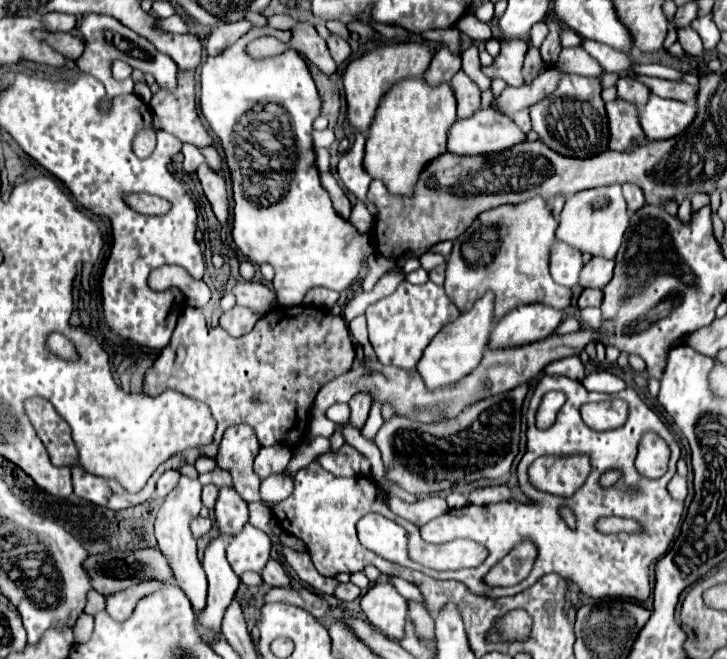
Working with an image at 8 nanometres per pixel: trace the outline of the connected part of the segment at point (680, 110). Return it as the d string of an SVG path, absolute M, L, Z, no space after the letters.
M650 96L648 104L640 112L640 126L648 140L674 138L690 126L696 112L696 104Z

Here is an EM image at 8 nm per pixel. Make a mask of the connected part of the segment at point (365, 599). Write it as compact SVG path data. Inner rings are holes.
M376 584L362 596L362 612L368 622L392 640L404 638L406 626L406 598L392 588L392 584Z

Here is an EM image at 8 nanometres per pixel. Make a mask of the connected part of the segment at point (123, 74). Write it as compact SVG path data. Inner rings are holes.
M114 60L112 62L112 76L116 78L116 80L124 80L124 78L128 78L132 74L132 68L126 64L126 62L122 62L122 60Z

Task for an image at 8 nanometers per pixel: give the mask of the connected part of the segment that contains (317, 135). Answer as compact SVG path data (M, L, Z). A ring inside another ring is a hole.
M332 129L322 131L314 130L312 133L314 148L328 148L335 141L335 135Z

